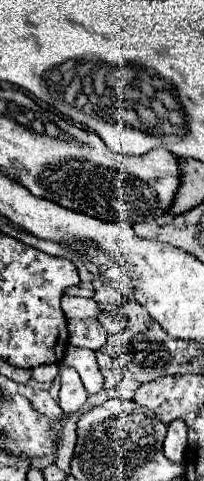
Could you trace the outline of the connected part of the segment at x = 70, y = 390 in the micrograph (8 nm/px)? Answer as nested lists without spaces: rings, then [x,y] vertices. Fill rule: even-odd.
[[[60,362],[59,375],[61,375],[60,408],[64,416],[68,416],[70,412],[76,412],[82,408],[88,394],[74,368]]]

